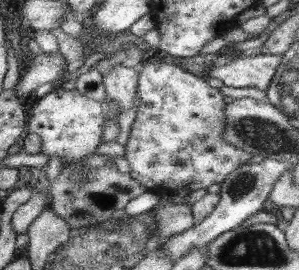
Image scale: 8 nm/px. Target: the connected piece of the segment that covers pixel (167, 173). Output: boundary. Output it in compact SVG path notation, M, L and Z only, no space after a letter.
M169 59L157 62L143 61L137 68L138 87L137 98L140 106L137 108L135 122L127 144L125 156L131 168L130 176L143 184L149 191L165 195L171 190L189 185L191 191L207 189L213 184L221 184L227 176L247 164L253 155L247 151L225 143L225 102L219 90L209 86L203 77L195 76Z

